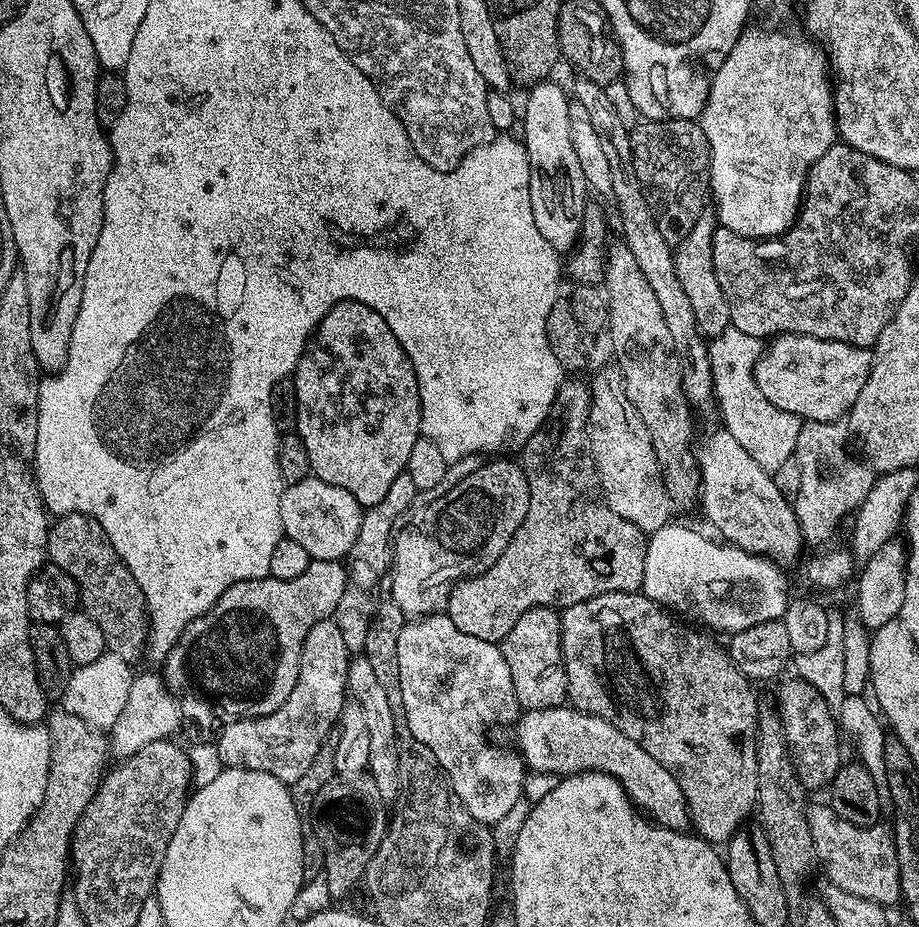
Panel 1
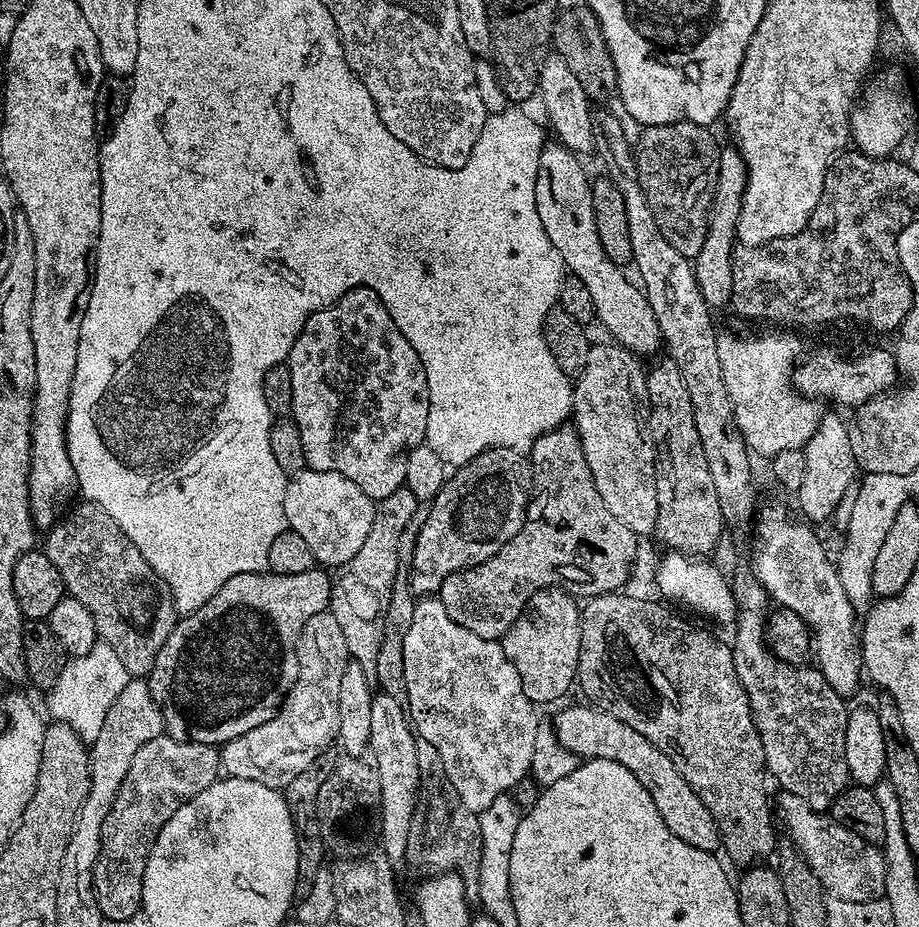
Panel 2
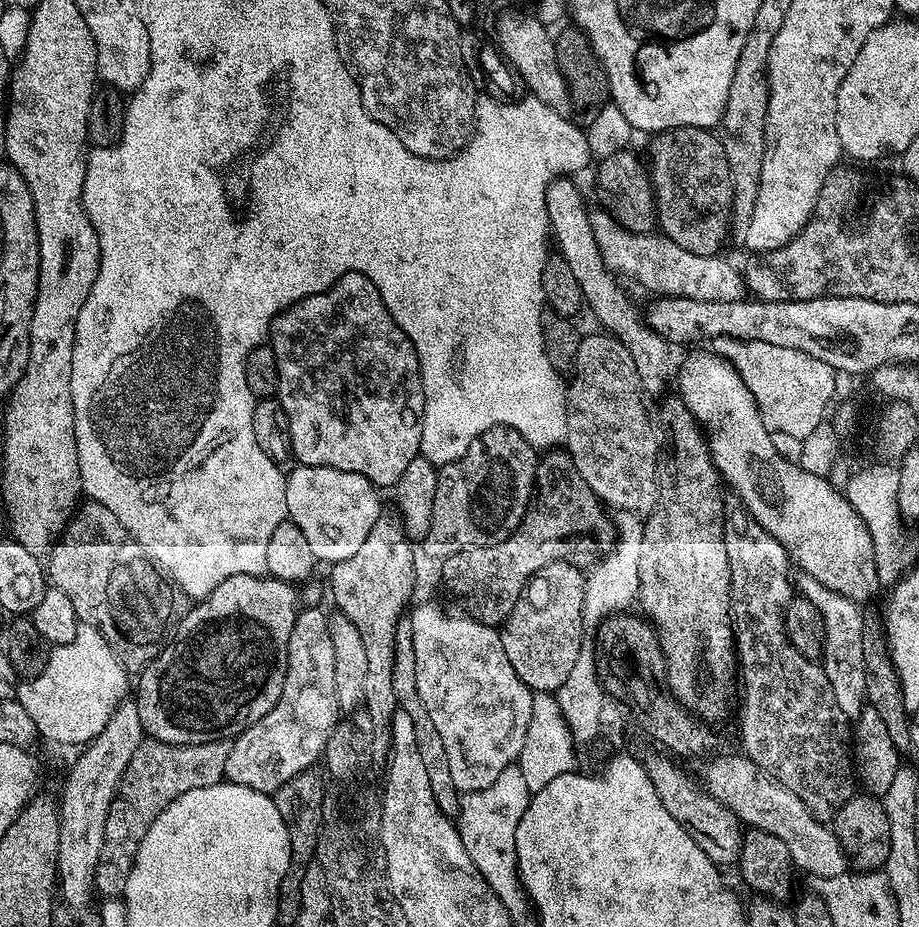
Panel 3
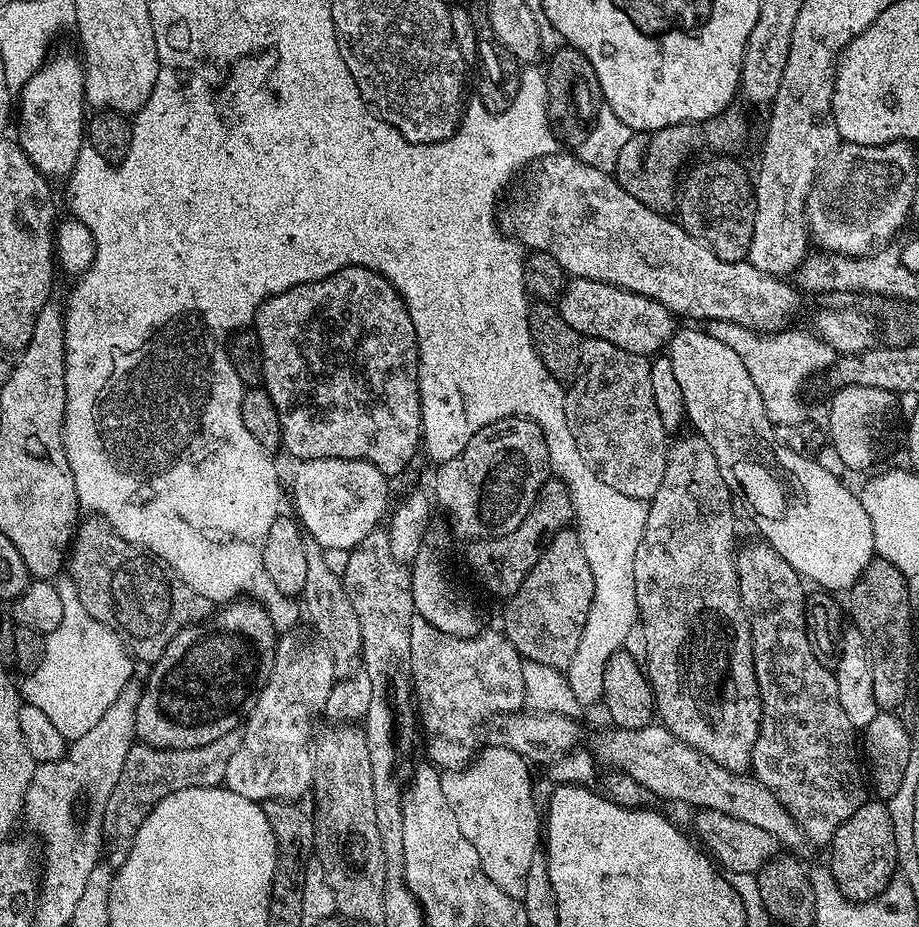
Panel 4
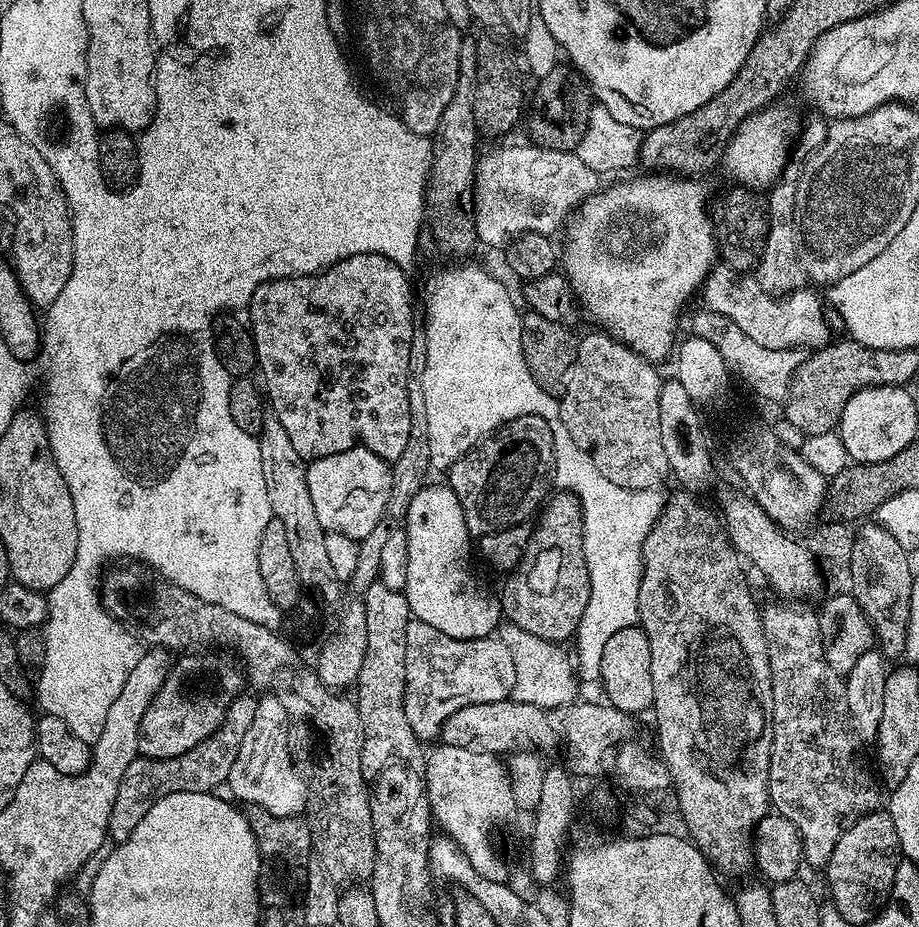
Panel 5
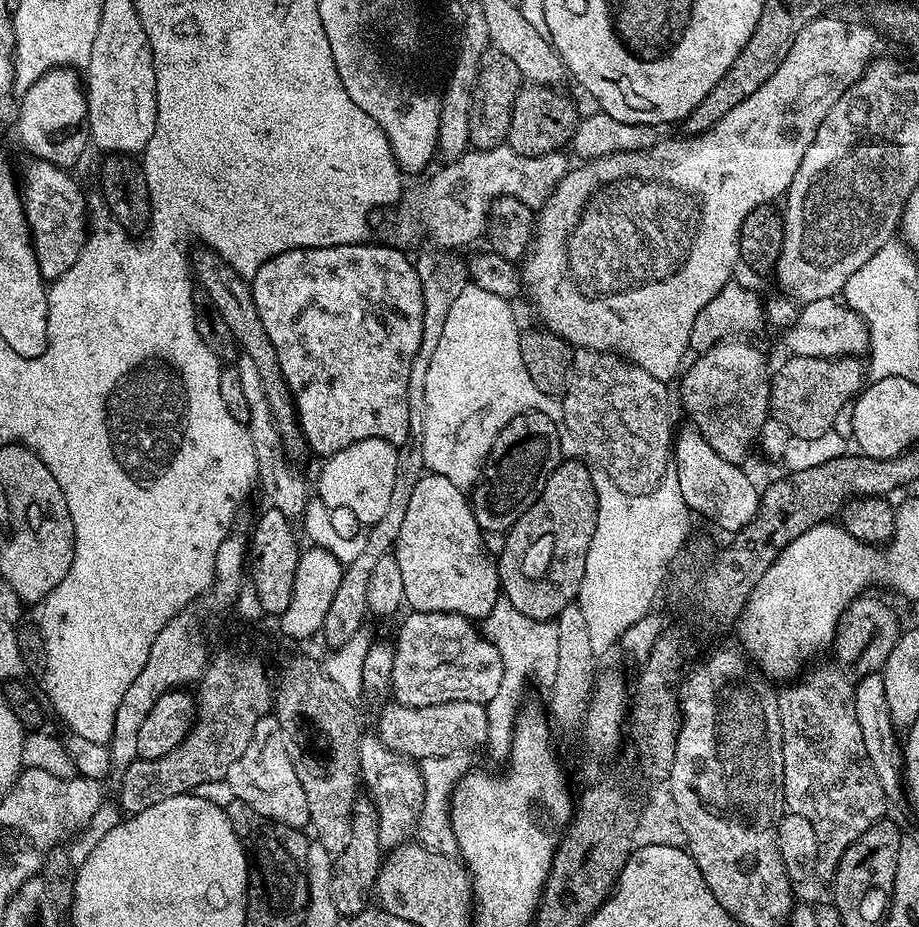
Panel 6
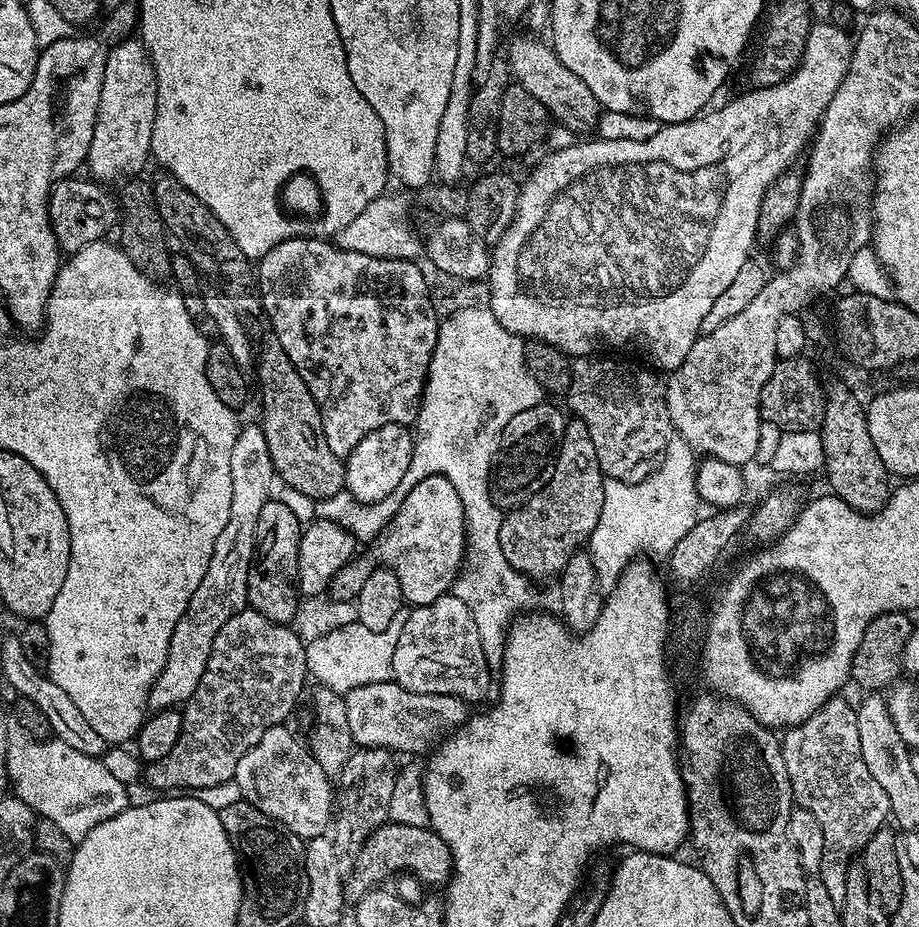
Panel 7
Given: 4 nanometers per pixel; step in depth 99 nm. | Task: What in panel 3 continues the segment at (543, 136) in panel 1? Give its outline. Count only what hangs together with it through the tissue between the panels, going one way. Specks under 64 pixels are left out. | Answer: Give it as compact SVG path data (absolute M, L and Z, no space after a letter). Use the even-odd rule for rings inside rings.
M568 178L553 181L547 192L547 216L555 243L558 242L559 255L563 257L577 279L583 292L585 305L590 306L595 318L605 327L607 333L623 342L630 351L634 366L638 368L641 389L647 394L662 393L666 385L677 379L678 370L686 350L683 345L670 343L654 331L643 315L636 310L625 292L618 286L611 269L604 261L603 249L598 242L592 222L588 216L584 200L579 190Z

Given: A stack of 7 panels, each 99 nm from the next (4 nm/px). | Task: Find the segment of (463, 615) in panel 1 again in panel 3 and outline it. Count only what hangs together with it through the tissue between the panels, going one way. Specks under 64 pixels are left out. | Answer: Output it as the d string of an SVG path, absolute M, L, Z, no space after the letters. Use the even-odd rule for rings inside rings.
M549 451L539 457L536 483L528 510L520 525L510 534L510 538L490 546L453 551L448 554L452 556L445 558L444 565L440 568L440 576L444 579L445 586L468 607L466 612L471 619L493 626L503 625L514 610L522 590L528 585L528 579L542 566L553 564L556 560L572 562L577 559L575 556L599 557L613 543L614 520L607 514L609 515L605 505L596 497L594 490L586 486L586 478L582 478L582 474L578 474L578 470L572 465L572 458L567 451Z

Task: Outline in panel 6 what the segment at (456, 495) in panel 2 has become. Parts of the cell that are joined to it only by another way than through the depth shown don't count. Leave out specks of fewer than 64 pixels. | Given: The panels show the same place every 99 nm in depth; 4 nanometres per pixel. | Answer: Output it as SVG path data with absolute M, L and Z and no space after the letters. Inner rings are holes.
M523 412L522 414L518 414L518 418L514 418L510 423L505 426L505 428L500 431L497 436L494 438L494 446L490 450L490 454L484 460L484 467L480 473L479 480L476 481L474 487L470 492L470 503L472 506L472 513L474 514L474 518L478 522L478 526L485 533L491 534L491 532L497 532L497 534L503 534L508 531L508 529L514 526L514 522L518 522L518 518L522 518L522 514L527 510L531 504L535 502L538 498L538 494L541 490L546 486L546 482L550 478L550 474L554 474L554 470L557 466L560 465L562 459L562 453L560 453L560 432L561 429L558 427L556 429L555 419L552 416L547 416L546 414L542 414L541 412Z

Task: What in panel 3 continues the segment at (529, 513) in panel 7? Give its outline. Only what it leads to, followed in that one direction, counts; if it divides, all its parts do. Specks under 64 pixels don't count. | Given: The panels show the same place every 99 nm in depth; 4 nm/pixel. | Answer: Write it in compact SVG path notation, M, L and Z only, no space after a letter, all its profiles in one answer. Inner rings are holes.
M556 560L553 564L542 566L528 579L528 585L522 590L514 610L499 629L502 638L502 650L506 650L506 658L510 658L510 666L526 687L536 694L554 694L570 678L570 670L574 670L574 662L578 662L578 654L586 647L584 640L584 585L585 573L576 569L575 563L567 560Z

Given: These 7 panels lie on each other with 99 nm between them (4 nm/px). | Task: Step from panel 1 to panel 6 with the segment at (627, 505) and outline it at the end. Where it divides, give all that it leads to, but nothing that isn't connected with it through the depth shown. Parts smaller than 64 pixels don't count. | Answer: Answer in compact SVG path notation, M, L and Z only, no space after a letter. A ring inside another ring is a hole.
M577 348L572 353L572 365L566 378L566 390L562 397L564 424L568 432L584 447L583 455L599 471L605 472L626 494L646 494L664 483L673 459L674 429L672 412L668 409L668 388L665 381L646 374L640 365L624 359L614 352L595 352L589 348Z

